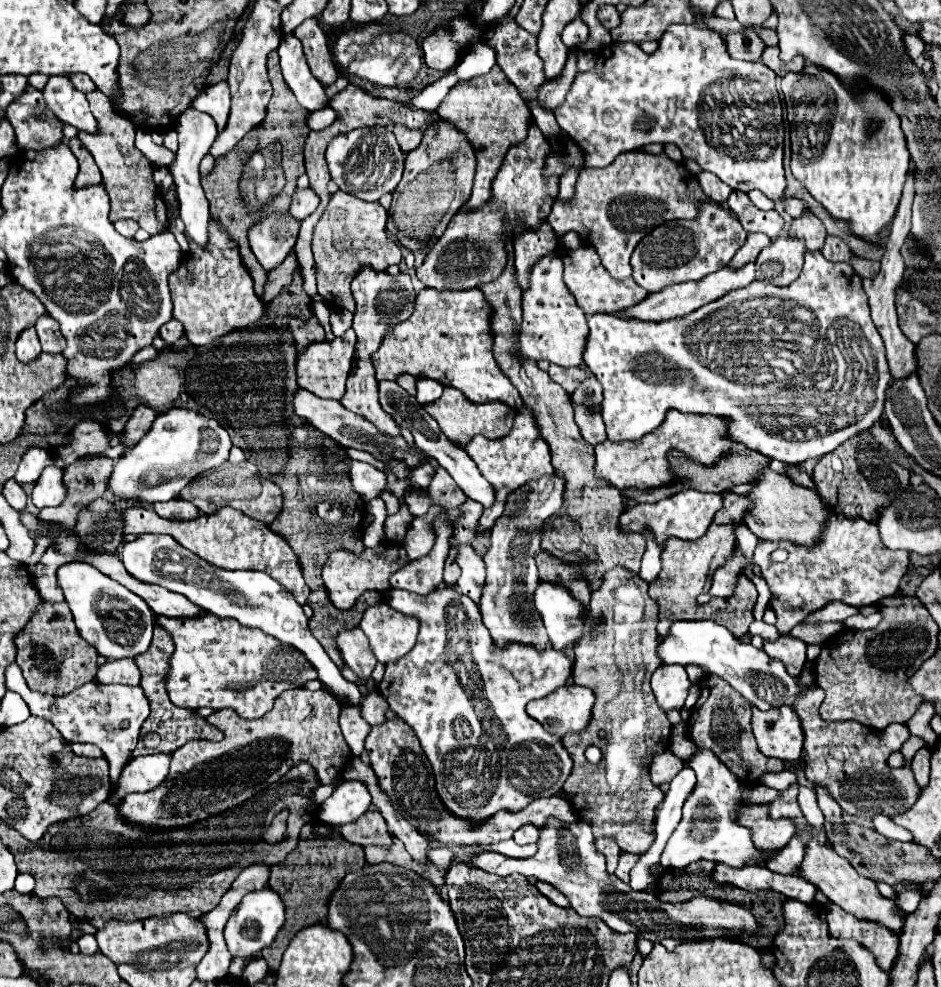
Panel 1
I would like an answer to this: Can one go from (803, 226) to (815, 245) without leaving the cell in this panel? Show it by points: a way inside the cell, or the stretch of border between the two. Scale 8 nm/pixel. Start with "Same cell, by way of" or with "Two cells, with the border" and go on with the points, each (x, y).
Same cell, by way of (814, 234)

